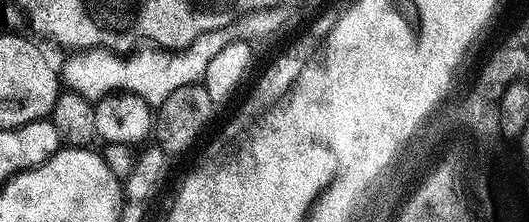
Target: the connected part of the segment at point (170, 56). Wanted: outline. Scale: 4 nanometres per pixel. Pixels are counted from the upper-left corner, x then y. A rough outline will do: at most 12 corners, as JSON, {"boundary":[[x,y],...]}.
{"boundary":[[226,34],[179,51],[76,51],[58,76],[97,102],[133,93],[157,107],[203,78]]}

